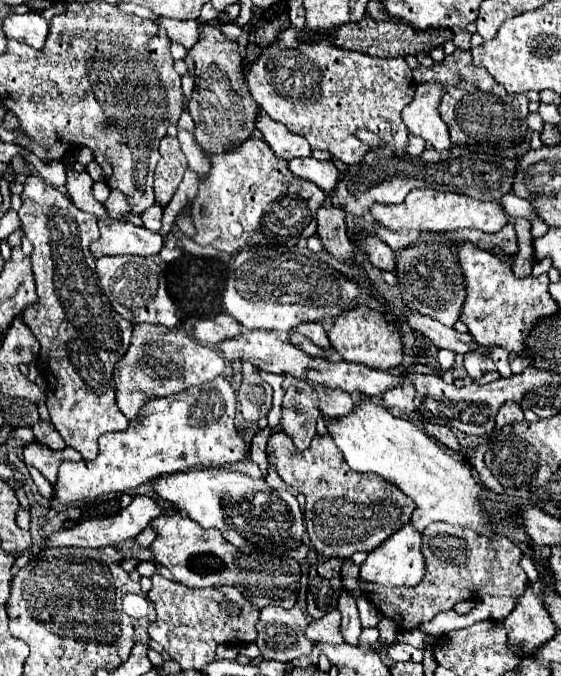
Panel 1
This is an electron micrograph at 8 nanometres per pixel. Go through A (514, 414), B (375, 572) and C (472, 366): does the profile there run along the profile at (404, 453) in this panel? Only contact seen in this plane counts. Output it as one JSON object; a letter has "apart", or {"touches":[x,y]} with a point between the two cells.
{"A":"apart","B":{"touches":[415,529]},"C":"apart"}

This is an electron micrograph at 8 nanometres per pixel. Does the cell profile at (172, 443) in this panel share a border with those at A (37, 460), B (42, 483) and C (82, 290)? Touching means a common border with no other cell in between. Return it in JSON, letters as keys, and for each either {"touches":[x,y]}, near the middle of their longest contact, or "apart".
{"A":{"touches":[58,470]},"B":{"touches":[53,492]},"C":{"touches":[104,434]}}

